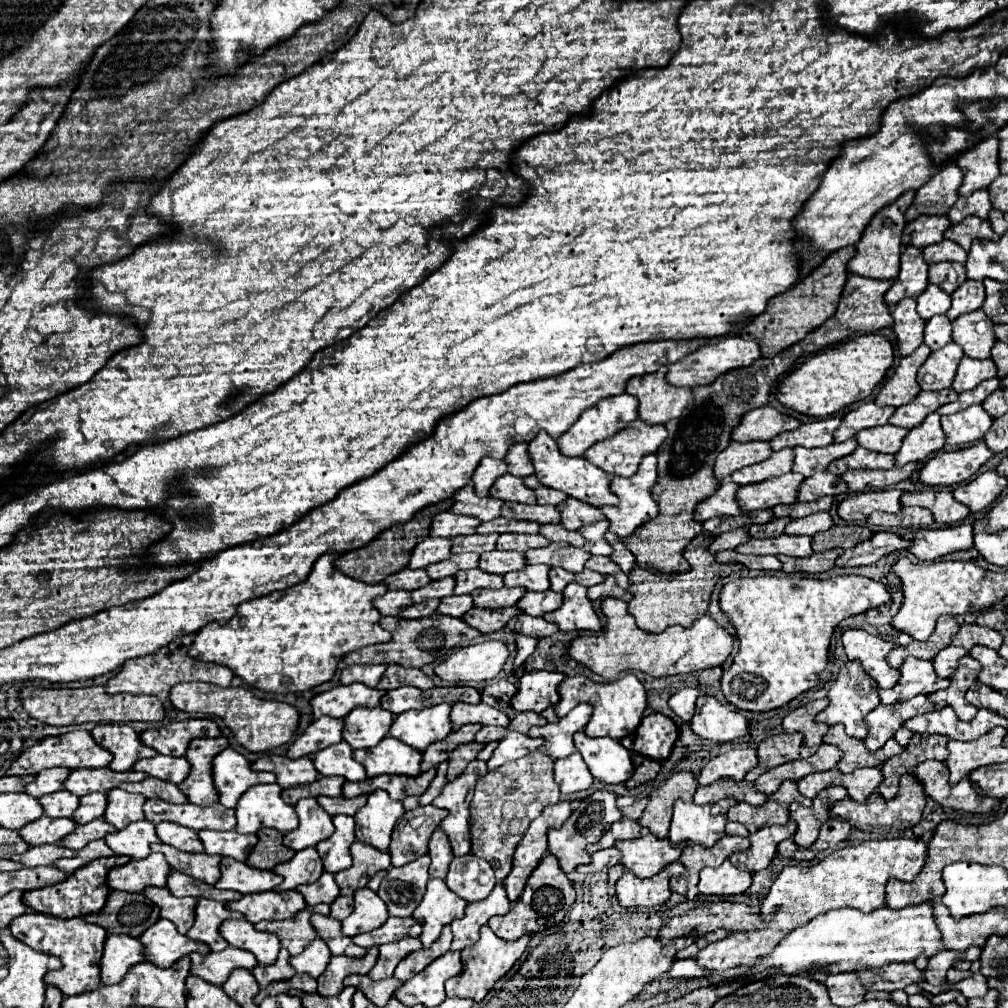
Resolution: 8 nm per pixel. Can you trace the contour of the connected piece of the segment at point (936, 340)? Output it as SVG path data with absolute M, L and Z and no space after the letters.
M941 314L941 316L933 316L927 326L925 326L925 344L931 348L931 350L939 350L943 348L947 342L951 342L951 320Z

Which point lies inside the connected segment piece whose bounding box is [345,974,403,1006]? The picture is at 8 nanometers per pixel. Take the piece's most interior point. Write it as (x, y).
(379, 992)

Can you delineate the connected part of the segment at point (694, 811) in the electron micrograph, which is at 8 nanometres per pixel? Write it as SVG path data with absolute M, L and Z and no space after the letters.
M725 798L717 804L705 804L705 806L677 800L673 806L673 818L669 830L671 844L695 842L707 848L713 846L719 838L725 836L727 810L733 804L737 804L733 798Z

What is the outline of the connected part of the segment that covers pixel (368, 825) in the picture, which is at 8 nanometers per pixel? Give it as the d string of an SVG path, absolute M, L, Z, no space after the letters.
M385 790L371 792L367 804L355 814L357 840L379 850L387 850L391 842L391 832L403 814L403 804L391 800Z

